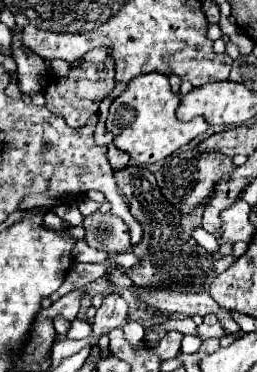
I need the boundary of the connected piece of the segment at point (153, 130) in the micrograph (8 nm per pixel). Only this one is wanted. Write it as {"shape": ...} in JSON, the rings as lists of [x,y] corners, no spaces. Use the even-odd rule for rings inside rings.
{"shape":[[[157,72],[147,76],[137,76],[129,88],[113,100],[109,108],[109,116],[105,128],[113,134],[113,144],[127,152],[133,162],[139,166],[155,164],[167,156],[171,156],[181,146],[189,144],[197,136],[205,134],[209,124],[203,118],[193,118],[189,122],[179,122],[175,118],[175,110],[179,106],[179,96],[171,92],[169,78]]]}

